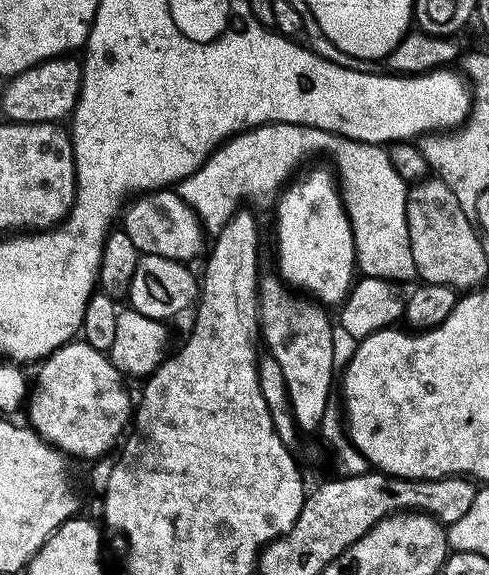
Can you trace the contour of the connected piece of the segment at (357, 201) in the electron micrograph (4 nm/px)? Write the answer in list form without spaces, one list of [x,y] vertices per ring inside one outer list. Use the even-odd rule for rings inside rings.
[[[260,124],[226,140],[199,170],[176,185],[175,191],[189,203],[206,233],[216,234],[244,205],[244,200],[272,201],[298,175],[300,164],[308,165],[312,156],[321,155],[333,159],[341,200],[351,222],[360,275],[394,282],[416,281],[417,267],[415,258],[411,258],[407,230],[409,188],[382,145],[336,136],[311,126]]]

